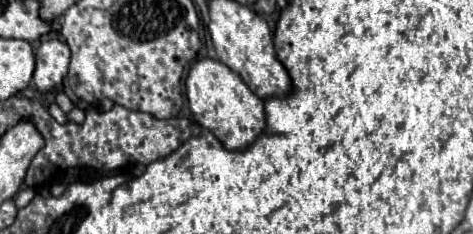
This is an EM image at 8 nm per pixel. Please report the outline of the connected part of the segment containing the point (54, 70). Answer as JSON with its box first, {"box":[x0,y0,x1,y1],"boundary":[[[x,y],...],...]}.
{"box":[33,37,69,91],"boundary":[[[45,37],[35,51],[33,85],[39,91],[51,91],[61,85],[69,67],[69,47],[59,37]]]}

